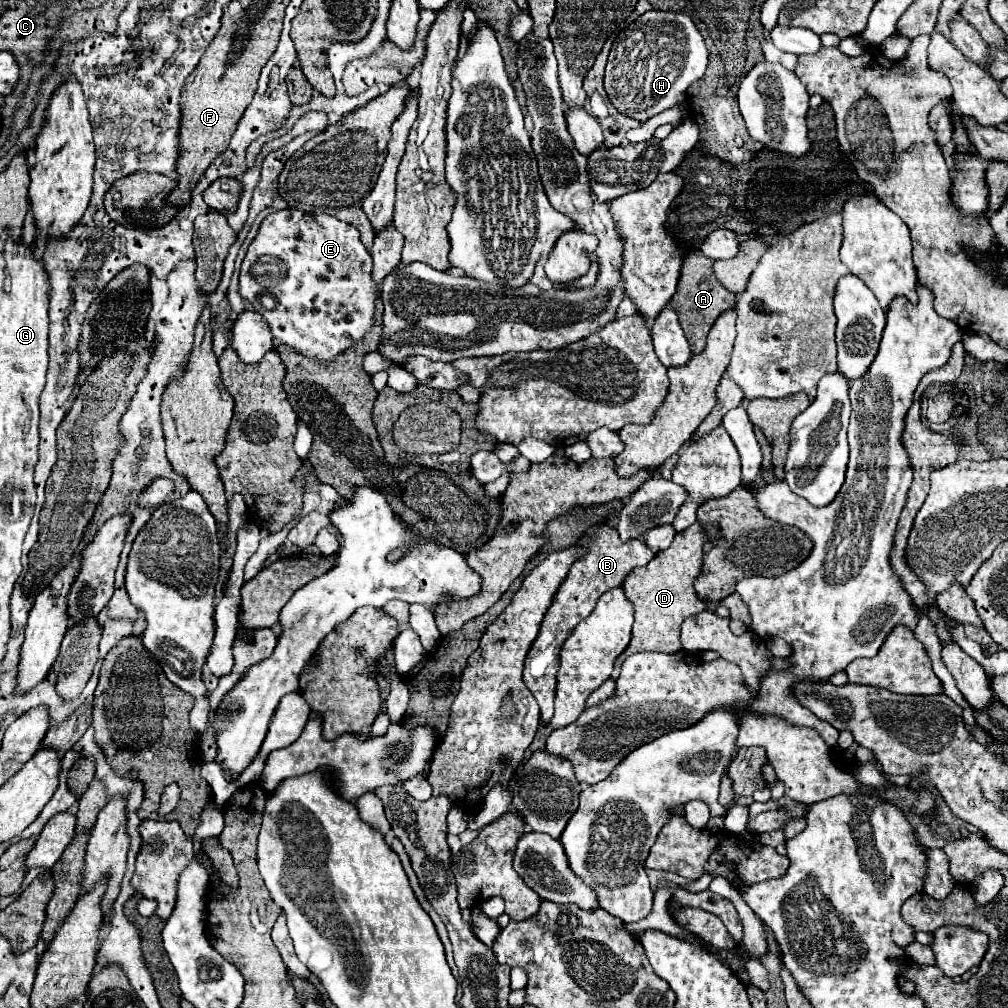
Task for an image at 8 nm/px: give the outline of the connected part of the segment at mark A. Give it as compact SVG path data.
M692 251L682 261L678 291L672 297L672 305L676 307L676 311L680 315L680 325L688 337L688 343L690 343L690 349L694 355L704 351L708 331L714 325L716 317L720 317L720 313L726 313L728 309L734 309L734 305L736 305L736 295L730 293L728 289L724 289L724 285L716 279L716 275L712 271L712 265L714 265L714 261L710 257L706 257L700 251Z

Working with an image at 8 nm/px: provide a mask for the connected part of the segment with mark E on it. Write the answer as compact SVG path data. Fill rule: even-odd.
M300 209L276 211L264 219L256 239L248 247L246 259L242 261L240 295L270 323L272 335L278 343L290 345L300 355L322 361L336 357L372 329L374 303L378 297L372 283L372 257L360 241L358 229L330 215L310 215ZM260 295L272 295L276 299L272 311L260 305Z

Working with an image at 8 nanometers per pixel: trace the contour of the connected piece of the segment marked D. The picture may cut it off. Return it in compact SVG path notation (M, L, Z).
M694 523L692 527L676 533L674 541L668 549L656 553L656 557L644 565L634 569L626 581L622 583L628 601L634 605L634 633L632 641L622 655L618 655L612 671L612 679L618 679L620 667L626 657L640 651L662 651L662 653L676 653L682 649L680 643L680 625L686 617L700 613L706 609L706 603L696 595L694 581L702 573L702 545L712 539L722 539L720 527L716 525L702 525Z

